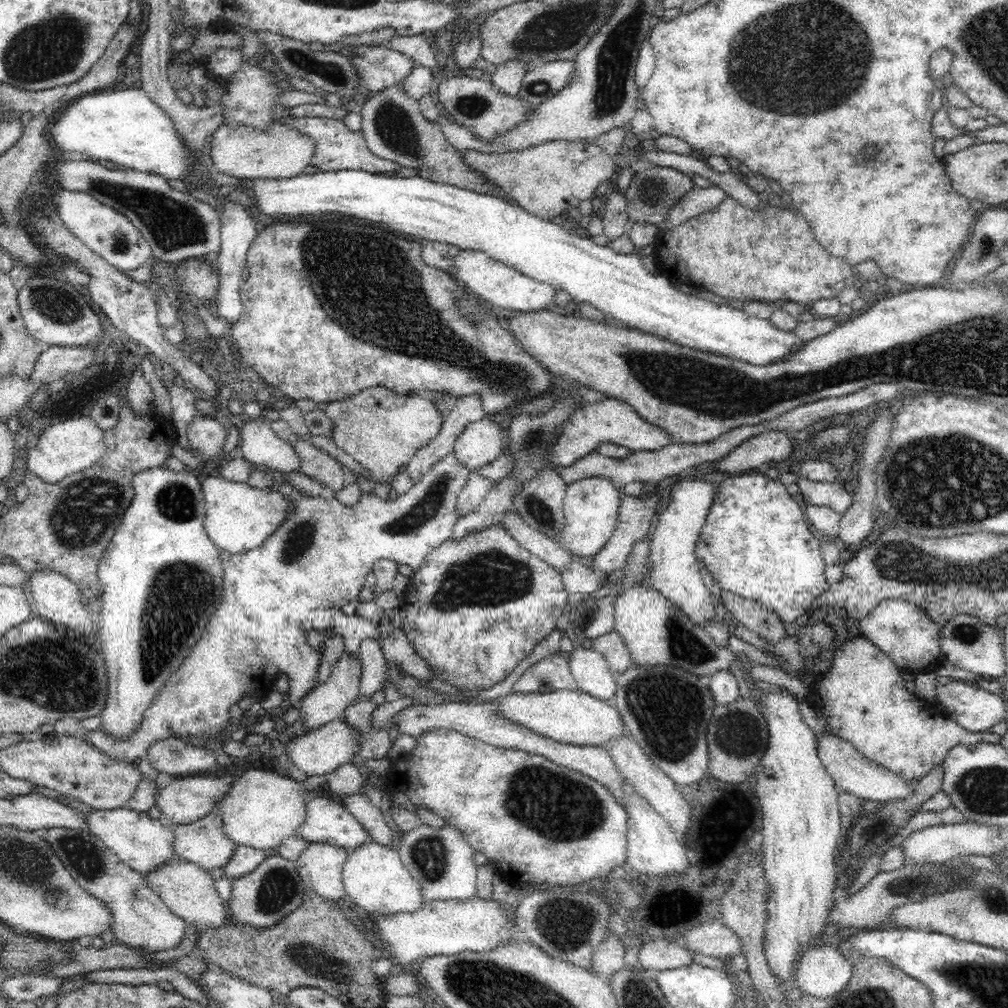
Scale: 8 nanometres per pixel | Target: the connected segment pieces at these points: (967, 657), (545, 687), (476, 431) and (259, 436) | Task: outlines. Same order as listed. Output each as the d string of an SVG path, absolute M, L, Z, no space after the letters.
M974 615L951 616L951 620L939 630L941 655L952 665L967 670L979 678L1002 680L1007 665L1000 634L997 631L996 627L987 626Z
M558 653L546 656L530 666L513 687L514 694L544 694L558 690L578 691L569 662Z
M484 417L483 419L471 422L466 426L462 435L455 440L453 451L456 453L456 458L464 466L475 470L492 462L504 452L502 437L503 433L495 422Z
M250 419L252 420L239 428L242 439L241 454L245 460L283 473L298 472L300 459L292 449L292 443L280 440L271 430L269 422Z

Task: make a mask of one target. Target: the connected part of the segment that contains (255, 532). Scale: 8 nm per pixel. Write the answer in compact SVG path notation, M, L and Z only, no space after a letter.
M209 475L201 482L204 495L206 535L218 550L229 552L233 558L260 546L284 522L286 503L284 495L268 489L252 489L248 483L230 482L221 476Z

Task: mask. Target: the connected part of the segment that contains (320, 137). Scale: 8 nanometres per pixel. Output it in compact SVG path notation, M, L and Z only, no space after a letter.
M289 114L284 118L277 118L280 123L298 131L313 141L313 154L310 165L316 167L322 172L338 172L344 170L356 170L371 173L372 175L381 175L384 172L394 172L401 167L394 162L383 160L372 153L362 131L352 131L344 125L342 119L332 119L324 117L296 117Z

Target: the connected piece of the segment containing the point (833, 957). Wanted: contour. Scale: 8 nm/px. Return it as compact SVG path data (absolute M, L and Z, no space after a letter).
M834 944L808 947L797 960L795 980L806 995L830 999L840 994L852 978L852 965Z

